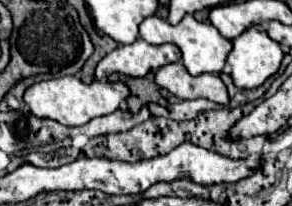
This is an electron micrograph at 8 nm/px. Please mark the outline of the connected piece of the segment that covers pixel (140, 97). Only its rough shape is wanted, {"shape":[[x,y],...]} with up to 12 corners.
{"shape":[[115,74],[129,86],[127,98],[131,112],[155,102],[161,106],[167,100],[161,96],[153,74],[143,78],[127,78]]}

